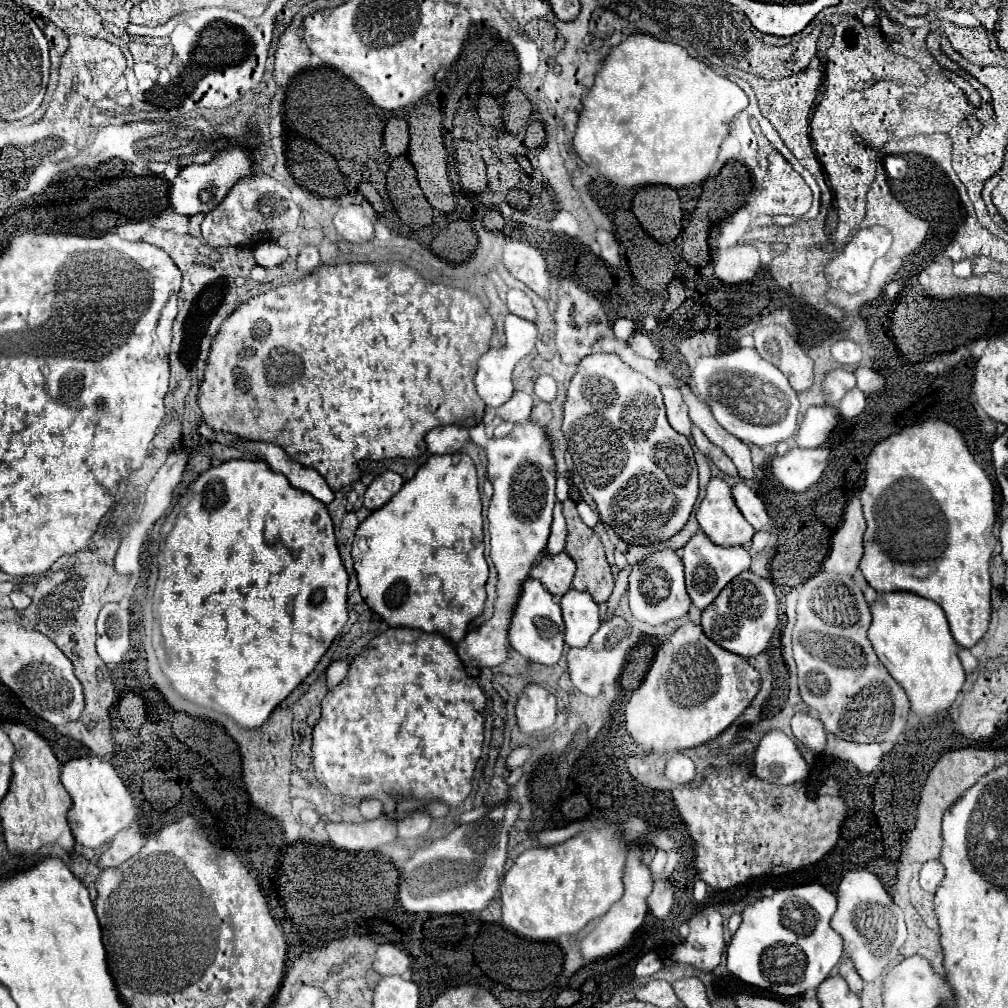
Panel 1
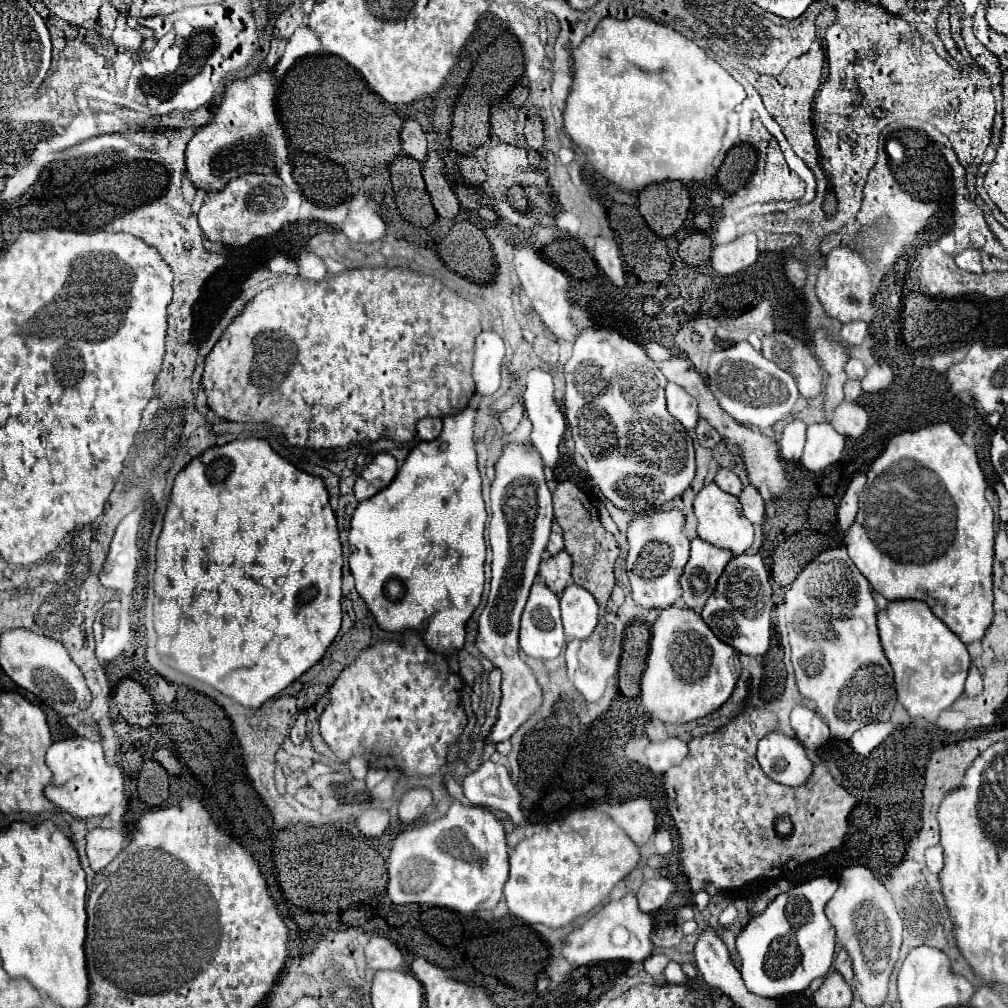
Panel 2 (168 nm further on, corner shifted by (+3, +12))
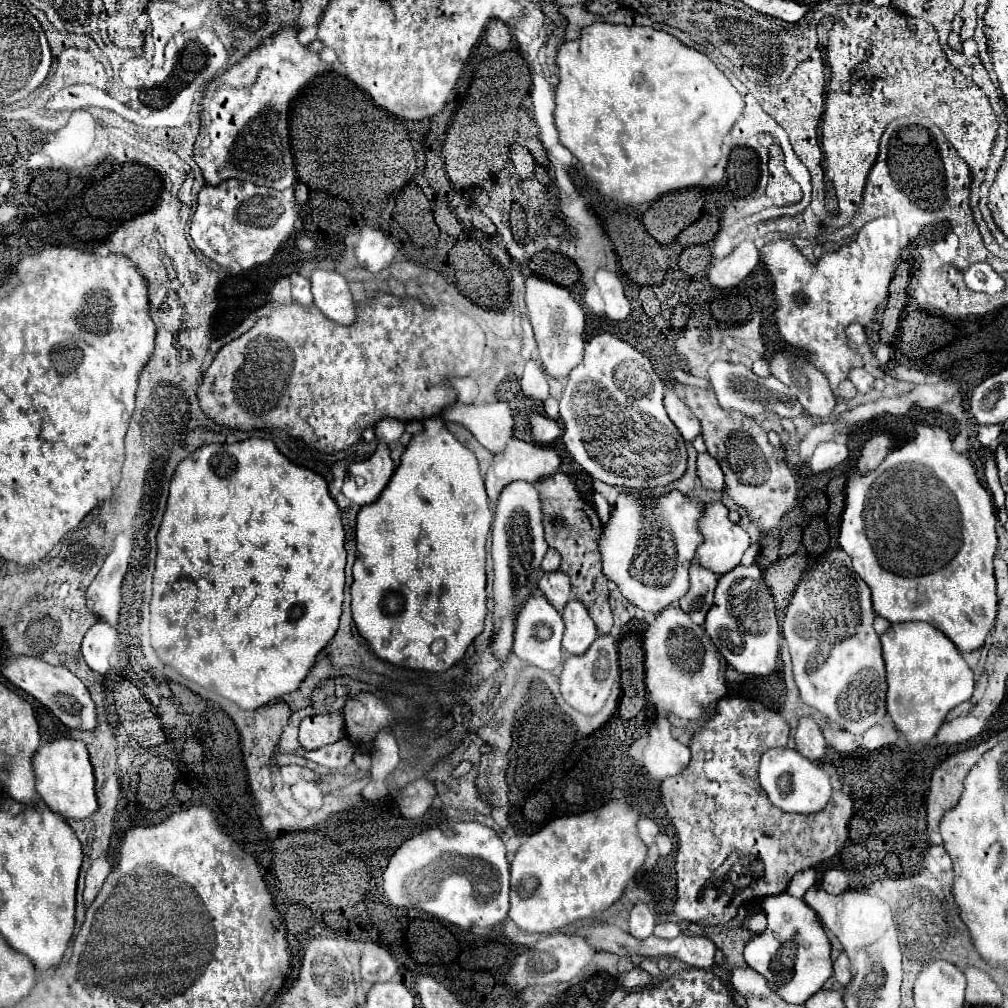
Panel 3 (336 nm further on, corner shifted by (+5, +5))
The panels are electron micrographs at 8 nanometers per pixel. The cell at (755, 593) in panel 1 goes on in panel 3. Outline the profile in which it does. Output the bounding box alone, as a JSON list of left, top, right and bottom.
[705,565,781,675]

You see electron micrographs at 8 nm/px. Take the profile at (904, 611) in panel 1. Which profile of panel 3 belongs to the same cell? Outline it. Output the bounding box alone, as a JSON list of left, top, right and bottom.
[881,623,973,743]

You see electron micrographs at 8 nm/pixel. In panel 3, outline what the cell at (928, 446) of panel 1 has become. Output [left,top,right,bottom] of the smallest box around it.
[839,427,997,653]

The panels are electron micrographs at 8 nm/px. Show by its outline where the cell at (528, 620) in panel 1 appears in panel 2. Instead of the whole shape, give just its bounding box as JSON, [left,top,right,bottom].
[519,582,565,660]

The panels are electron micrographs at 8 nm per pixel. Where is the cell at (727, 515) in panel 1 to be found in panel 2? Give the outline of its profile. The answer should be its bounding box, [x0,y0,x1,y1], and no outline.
[693,482,753,556]

